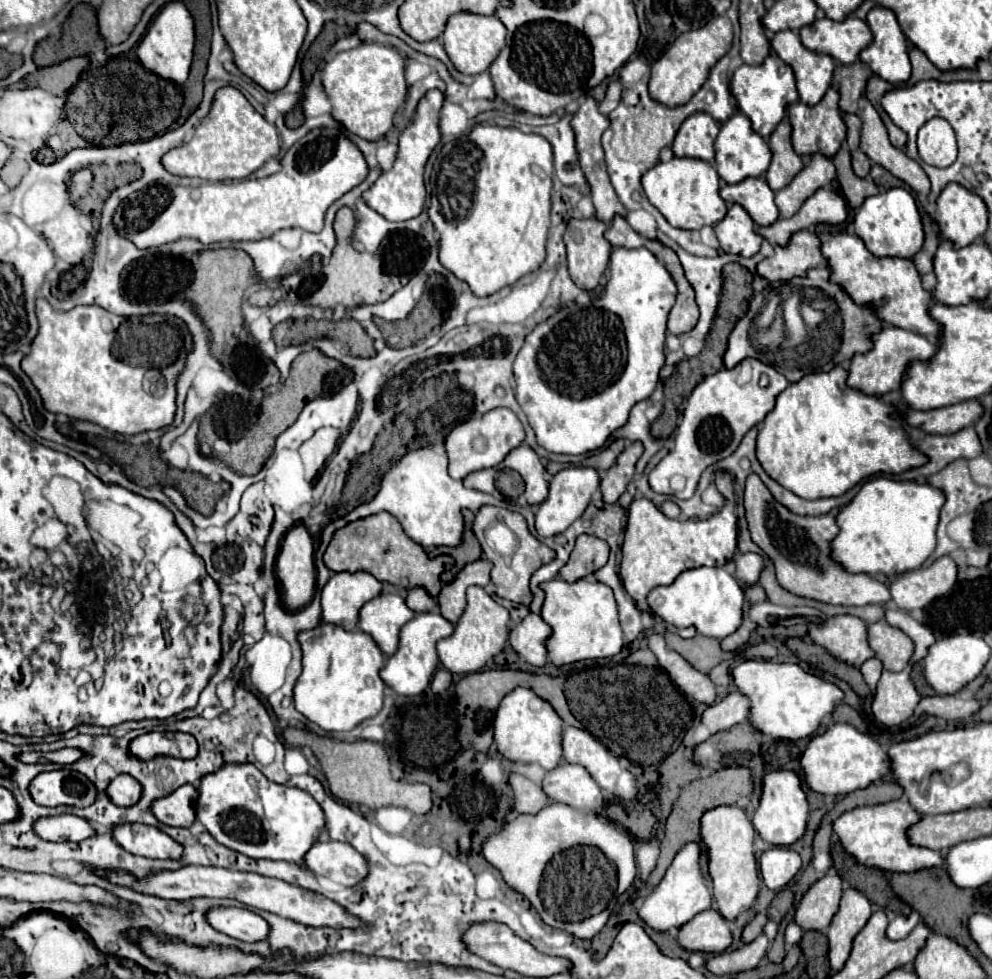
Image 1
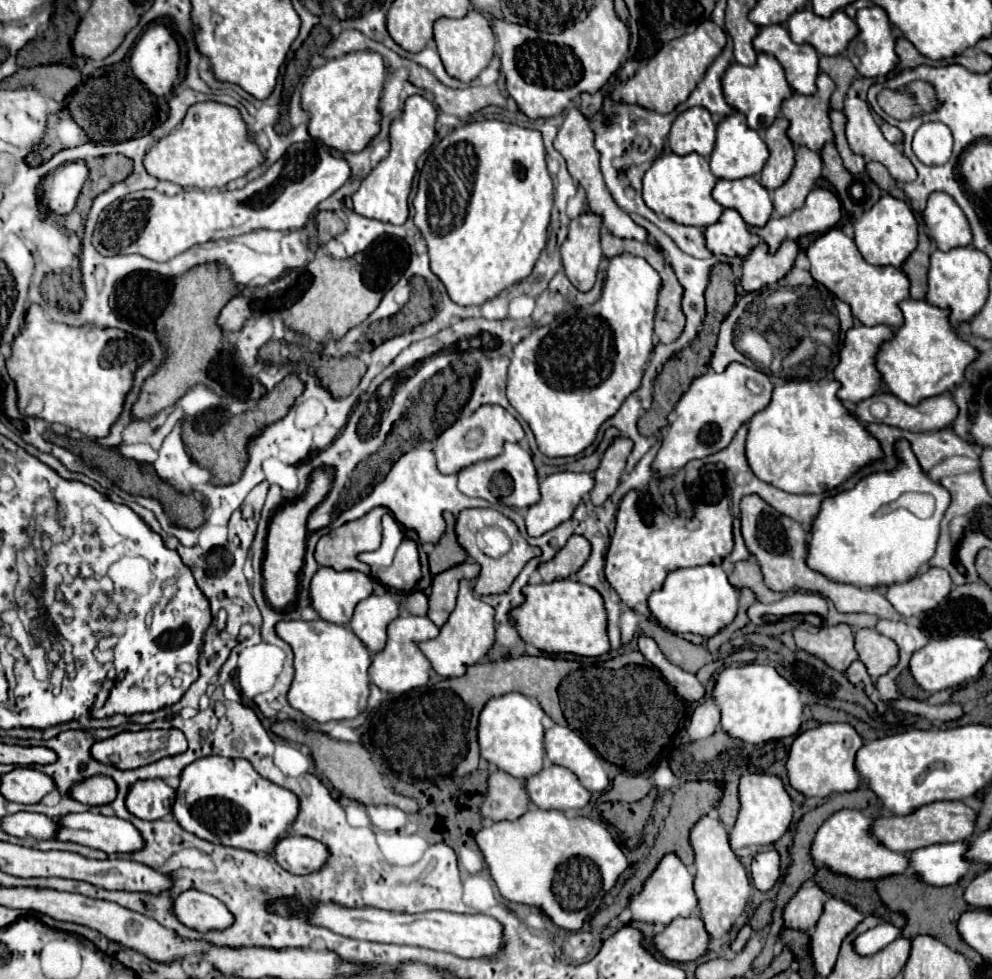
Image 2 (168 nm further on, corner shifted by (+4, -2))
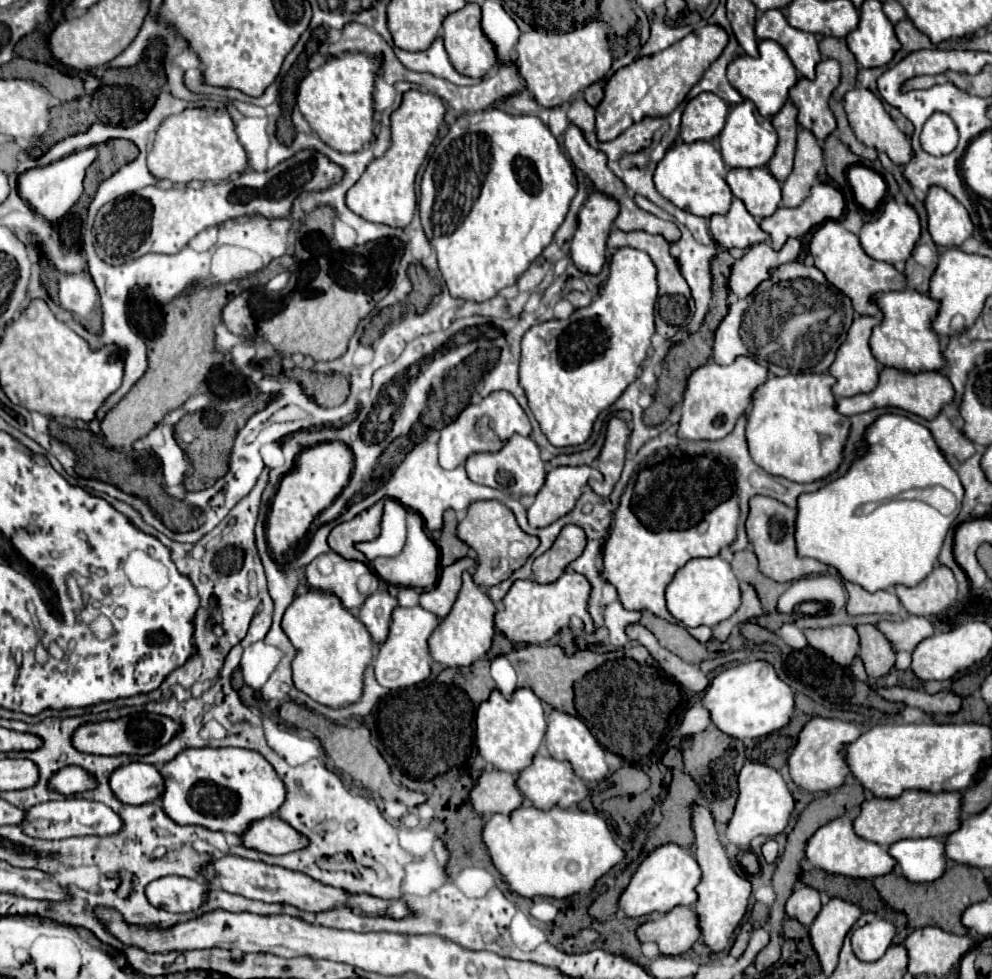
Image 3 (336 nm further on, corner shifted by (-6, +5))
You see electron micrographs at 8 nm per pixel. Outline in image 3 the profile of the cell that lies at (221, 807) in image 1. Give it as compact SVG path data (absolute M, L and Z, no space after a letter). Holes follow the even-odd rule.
M188 748L180 752L172 762L162 766L166 792L162 794L164 812L178 824L196 824L208 830L230 832L242 836L252 822L262 820L266 816L276 816L278 808L286 800L284 782L278 778L274 768L254 750L246 748Z

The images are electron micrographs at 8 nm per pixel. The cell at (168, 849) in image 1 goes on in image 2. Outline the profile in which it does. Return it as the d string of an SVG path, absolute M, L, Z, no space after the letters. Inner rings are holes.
M68 813L58 819L58 841L72 841L104 853L138 851L144 841L132 823L120 817L106 817L100 813Z

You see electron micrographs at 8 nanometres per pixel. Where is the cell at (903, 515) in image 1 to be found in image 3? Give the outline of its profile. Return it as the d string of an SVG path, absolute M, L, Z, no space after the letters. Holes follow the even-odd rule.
M880 416L868 428L866 440L872 440L870 452L862 460L854 462L844 476L826 484L818 492L802 494L798 498L798 556L808 556L838 568L844 580L858 584L868 592L886 590L896 584L916 586L932 572L956 514L944 516L932 506L914 500L886 502L866 516L854 516L854 512L868 502L890 500L904 490L936 484L948 488L960 504L964 496L962 482L934 444L930 430L906 416ZM848 516L852 516L850 532Z

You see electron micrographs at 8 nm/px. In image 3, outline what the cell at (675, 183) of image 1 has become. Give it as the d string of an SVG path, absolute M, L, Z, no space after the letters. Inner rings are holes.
M692 142L672 146L664 158L658 162L654 170L654 184L656 190L670 200L674 206L702 218L710 218L714 214L726 214L732 204L732 192L726 184L728 166L724 164L720 150L712 142Z

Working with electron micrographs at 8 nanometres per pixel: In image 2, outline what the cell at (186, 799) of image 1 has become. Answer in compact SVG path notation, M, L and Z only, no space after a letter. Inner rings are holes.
M162 779L136 781L128 789L126 809L138 819L162 819L172 813L172 795L176 795L176 791Z

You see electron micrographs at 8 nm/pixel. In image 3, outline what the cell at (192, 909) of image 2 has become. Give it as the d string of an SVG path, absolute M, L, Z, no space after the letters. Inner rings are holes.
M166 876L146 886L146 896L152 906L168 912L196 912L208 900L210 884L182 876Z

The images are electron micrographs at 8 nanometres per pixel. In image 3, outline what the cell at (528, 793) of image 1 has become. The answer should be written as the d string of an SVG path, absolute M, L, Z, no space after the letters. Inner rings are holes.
M484 770L470 800L480 814L510 814L522 806L524 796L516 786L516 776L502 770Z

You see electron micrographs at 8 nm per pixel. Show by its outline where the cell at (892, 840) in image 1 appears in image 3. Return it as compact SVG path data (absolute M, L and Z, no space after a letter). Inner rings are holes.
M836 818L822 826L806 844L806 858L810 864L818 864L822 870L832 874L842 874L850 878L876 878L892 872L892 868L898 864L890 852L874 842L868 842L854 832L854 820L852 818Z

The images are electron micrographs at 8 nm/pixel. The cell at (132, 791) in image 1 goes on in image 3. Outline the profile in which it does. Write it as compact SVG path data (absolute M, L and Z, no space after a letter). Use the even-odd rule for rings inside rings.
M66 766L50 778L50 788L64 796L74 796L94 788L94 776L90 776L90 772L86 772L84 768Z

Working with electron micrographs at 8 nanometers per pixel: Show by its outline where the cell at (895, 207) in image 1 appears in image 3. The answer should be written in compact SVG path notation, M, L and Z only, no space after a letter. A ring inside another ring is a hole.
M888 200L876 220L870 220L862 226L860 230L860 244L864 252L874 258L882 260L888 264L902 264L910 258L912 248L916 240L920 238L920 218L916 210L908 202L898 202L898 200Z

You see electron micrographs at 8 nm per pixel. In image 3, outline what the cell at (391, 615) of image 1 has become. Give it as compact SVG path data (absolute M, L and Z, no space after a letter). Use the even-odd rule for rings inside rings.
M374 592L366 598L366 602L360 608L358 618L368 628L372 640L376 644L382 644L390 632L392 612L398 606L398 600L392 592Z

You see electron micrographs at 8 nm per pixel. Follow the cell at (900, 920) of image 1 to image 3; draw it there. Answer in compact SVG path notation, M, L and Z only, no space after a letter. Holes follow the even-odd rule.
M876 918L874 922L854 930L852 950L860 960L874 962L884 956L884 952L892 944L894 934L896 934L896 928L892 922L888 922L884 918Z

